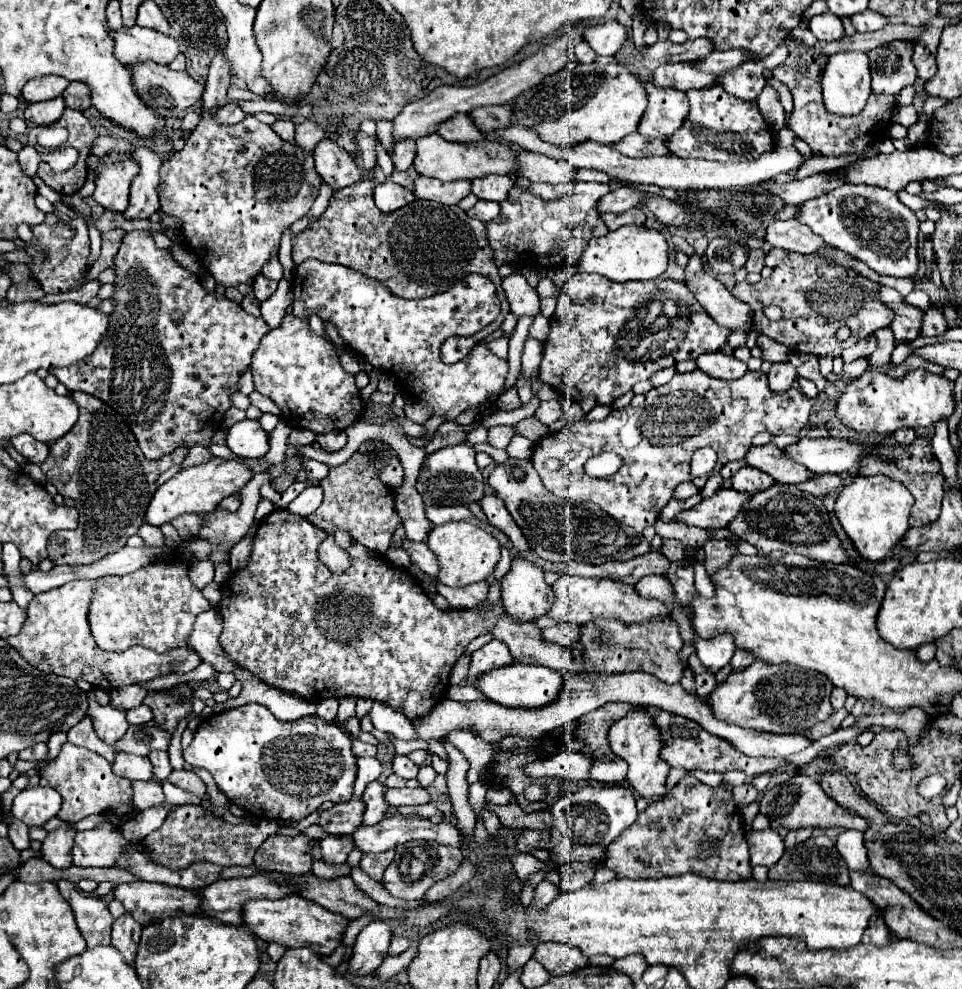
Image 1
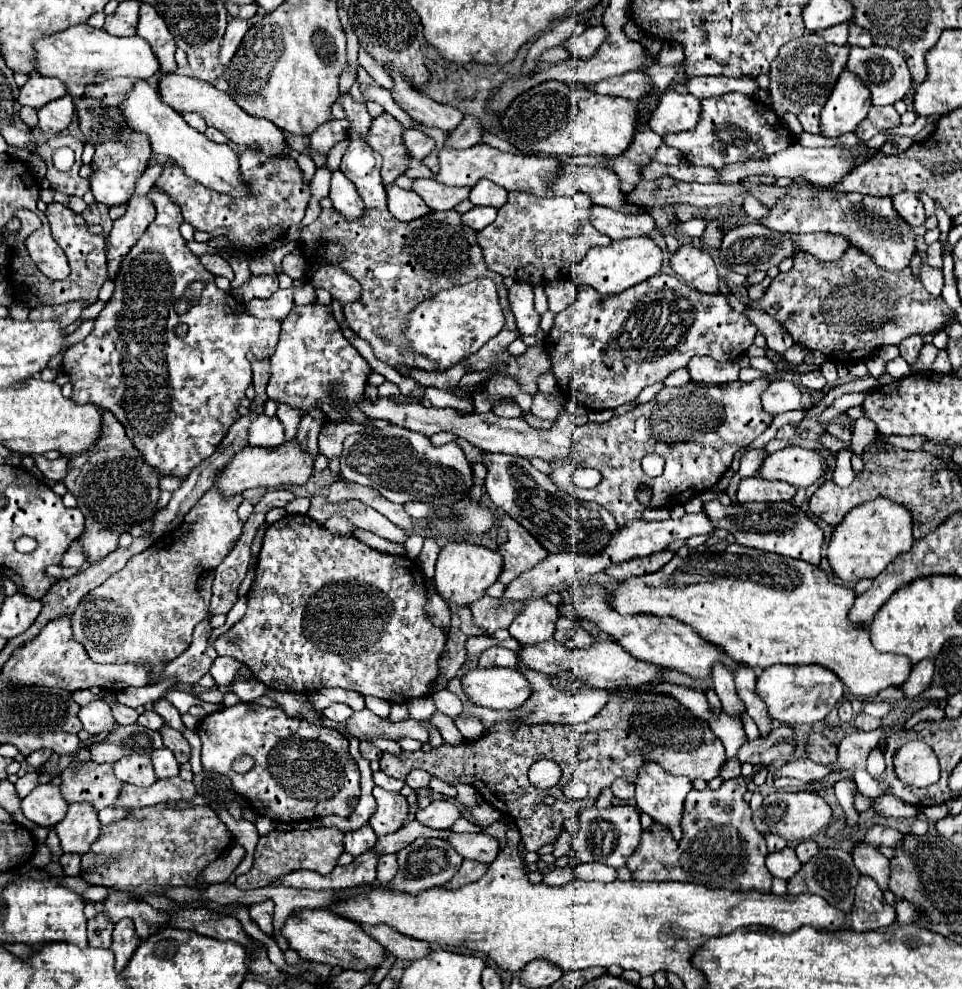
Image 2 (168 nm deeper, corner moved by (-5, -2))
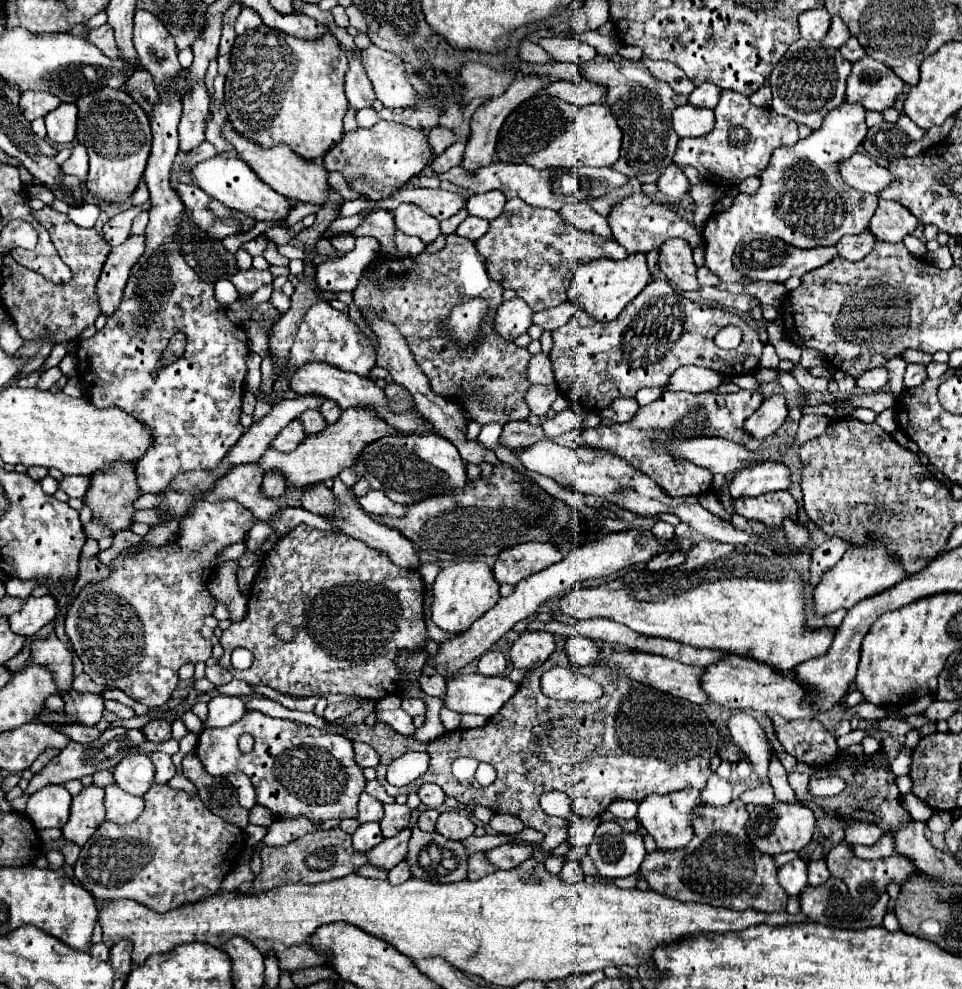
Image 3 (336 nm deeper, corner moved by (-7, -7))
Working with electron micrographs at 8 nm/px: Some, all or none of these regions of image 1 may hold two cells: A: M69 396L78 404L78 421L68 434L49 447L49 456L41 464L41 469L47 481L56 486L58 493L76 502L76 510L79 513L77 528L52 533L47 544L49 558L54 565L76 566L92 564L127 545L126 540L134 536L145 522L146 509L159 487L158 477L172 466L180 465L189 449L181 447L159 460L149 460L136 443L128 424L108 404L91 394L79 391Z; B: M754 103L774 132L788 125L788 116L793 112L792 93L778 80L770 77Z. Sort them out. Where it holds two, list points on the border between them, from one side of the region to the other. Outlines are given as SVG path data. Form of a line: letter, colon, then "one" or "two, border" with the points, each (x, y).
A: one
B: two, border (766, 83), (777, 92), (780, 105), (787, 116)

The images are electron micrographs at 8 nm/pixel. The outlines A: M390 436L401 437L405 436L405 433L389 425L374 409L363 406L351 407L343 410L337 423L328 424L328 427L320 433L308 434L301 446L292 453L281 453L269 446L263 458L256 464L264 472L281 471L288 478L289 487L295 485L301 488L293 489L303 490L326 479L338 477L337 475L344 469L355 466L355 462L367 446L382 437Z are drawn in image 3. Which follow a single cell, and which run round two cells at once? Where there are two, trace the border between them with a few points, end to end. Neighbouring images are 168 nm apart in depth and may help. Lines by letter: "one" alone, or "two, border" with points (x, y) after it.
A: one

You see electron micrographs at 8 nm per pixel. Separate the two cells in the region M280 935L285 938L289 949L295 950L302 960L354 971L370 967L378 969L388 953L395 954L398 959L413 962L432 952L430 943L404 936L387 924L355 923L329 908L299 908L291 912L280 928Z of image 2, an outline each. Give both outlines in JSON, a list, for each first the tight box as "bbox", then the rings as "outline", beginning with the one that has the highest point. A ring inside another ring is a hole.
[{"bbox":[280,908,387,971],"outline":[[[299,908],[291,912],[280,928],[280,935],[285,938],[289,949],[295,950],[302,960],[328,964],[331,967],[340,966],[354,971],[370,967],[378,969],[387,955],[385,948],[366,934],[358,923],[329,908]]]},{"bbox":[358,923,432,962],"outline":[[[358,923],[358,926],[371,938],[375,938],[385,948],[387,954],[395,954],[398,959],[411,960],[413,962],[432,952],[430,943],[404,936],[404,934],[387,924],[368,925]]]}]

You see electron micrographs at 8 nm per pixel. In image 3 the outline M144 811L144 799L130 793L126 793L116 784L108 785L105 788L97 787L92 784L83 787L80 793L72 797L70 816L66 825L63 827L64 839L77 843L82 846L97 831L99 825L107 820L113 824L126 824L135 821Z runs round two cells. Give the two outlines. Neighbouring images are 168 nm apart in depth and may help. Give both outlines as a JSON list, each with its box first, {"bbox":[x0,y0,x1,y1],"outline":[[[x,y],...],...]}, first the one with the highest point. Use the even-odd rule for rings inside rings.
[{"bbox":[63,784,105,846],"outline":[[[92,784],[72,797],[70,816],[63,827],[64,839],[82,846],[105,820],[104,788]]]},{"bbox":[104,784,144,824],"outline":[[[116,784],[104,788],[105,820],[113,824],[135,821],[144,811],[144,799],[126,793]]]}]

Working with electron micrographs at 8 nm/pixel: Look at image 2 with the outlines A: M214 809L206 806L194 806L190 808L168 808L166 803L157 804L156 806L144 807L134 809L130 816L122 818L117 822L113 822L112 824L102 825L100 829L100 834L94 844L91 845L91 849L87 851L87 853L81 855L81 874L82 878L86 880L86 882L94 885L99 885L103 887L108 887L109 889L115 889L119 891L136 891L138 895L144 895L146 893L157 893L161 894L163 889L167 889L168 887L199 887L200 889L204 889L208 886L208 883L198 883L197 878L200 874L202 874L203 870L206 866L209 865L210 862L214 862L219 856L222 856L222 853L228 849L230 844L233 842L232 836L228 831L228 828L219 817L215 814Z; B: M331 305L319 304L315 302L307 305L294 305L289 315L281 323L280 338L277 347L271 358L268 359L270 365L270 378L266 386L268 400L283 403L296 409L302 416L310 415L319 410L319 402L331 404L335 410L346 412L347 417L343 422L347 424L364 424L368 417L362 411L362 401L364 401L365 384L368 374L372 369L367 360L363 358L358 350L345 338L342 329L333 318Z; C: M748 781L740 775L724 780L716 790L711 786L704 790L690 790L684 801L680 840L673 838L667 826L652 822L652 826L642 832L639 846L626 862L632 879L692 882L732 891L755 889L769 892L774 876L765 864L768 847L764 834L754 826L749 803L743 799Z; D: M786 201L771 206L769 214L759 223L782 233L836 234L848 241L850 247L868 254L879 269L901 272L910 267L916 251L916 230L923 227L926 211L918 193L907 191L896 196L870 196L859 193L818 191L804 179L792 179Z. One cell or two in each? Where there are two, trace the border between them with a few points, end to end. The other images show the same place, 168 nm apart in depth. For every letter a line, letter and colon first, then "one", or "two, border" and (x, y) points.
A: one
B: one
C: one
D: two, border (892, 197), (892, 203), (898, 213), (907, 222), (918, 228)

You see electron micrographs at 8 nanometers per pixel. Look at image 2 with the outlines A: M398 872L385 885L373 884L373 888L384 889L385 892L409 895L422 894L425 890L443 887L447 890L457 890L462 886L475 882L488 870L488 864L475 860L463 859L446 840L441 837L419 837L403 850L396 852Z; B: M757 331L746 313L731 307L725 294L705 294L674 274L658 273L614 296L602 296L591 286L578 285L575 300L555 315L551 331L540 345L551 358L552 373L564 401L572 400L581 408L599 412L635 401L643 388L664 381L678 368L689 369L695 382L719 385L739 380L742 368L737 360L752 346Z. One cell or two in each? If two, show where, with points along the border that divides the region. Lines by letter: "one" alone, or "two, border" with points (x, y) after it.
A: two, border (464, 859), (459, 869), (443, 886)
B: two, border (736, 361), (719, 361), (707, 355), (698, 355), (694, 356), (686, 366)

